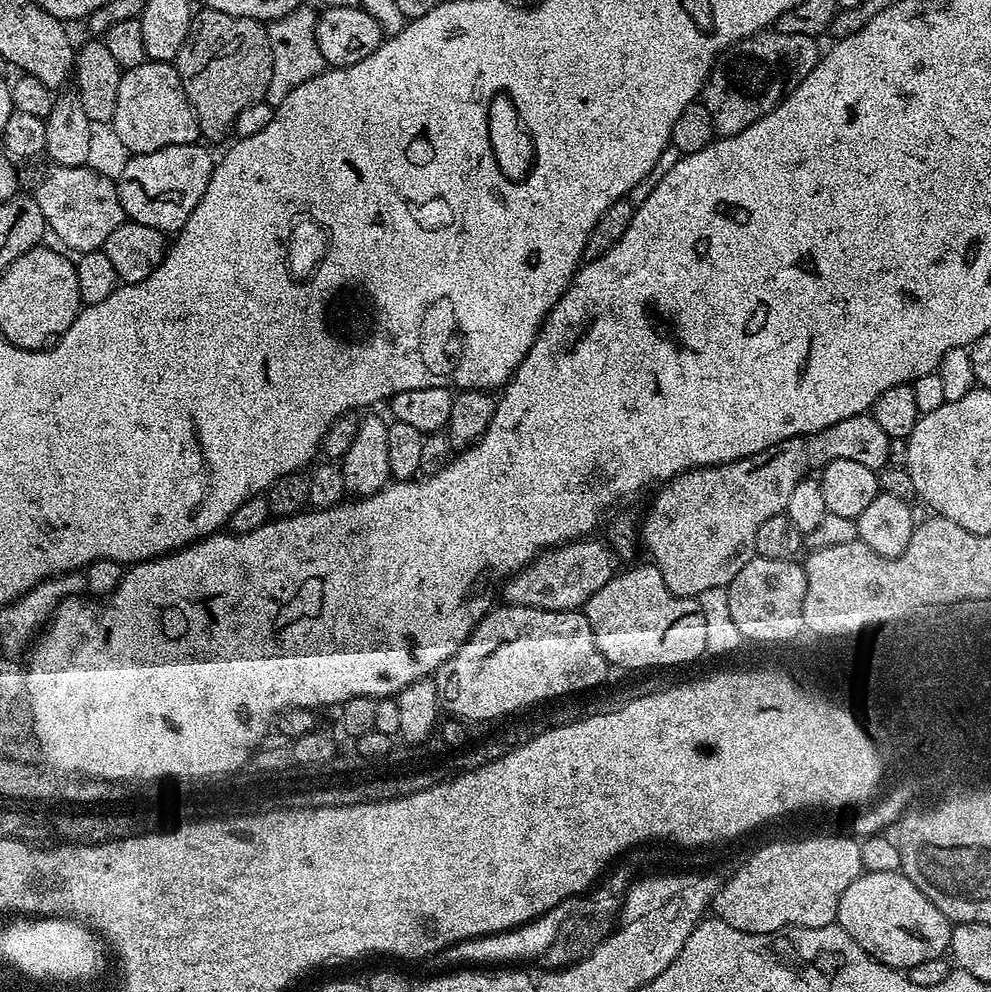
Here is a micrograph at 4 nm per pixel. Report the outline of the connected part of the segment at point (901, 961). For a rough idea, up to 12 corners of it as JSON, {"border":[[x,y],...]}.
{"border":[[900,872],[861,874],[836,918],[886,968],[948,952],[953,925]]}

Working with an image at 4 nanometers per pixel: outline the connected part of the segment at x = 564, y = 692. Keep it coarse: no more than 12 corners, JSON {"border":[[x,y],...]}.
{"border":[[488,611],[434,673],[449,717],[601,687],[583,611]]}

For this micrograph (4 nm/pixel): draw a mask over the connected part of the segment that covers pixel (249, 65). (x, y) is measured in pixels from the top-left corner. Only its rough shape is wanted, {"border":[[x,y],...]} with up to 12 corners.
{"border":[[204,8],[174,63],[201,137],[267,97],[261,21]]}

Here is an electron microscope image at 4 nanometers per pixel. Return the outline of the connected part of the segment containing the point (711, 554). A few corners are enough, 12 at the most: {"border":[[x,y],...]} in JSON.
{"border":[[870,414],[667,481],[642,544],[676,596],[728,584],[811,468],[889,467]]}

